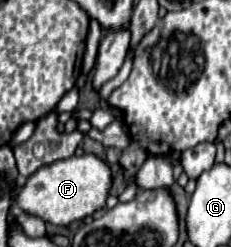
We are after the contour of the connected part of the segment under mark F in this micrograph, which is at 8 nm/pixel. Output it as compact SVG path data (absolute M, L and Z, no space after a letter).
M91 153L81 157L73 155L69 159L43 167L35 175L31 175L17 197L17 205L27 213L41 217L47 223L67 227L69 223L85 219L95 211L103 209L111 193L111 185L113 185L113 173L105 161L101 161Z

